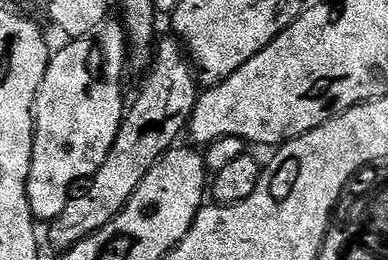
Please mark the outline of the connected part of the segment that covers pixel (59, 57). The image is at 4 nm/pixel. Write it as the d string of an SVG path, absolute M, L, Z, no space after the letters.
M108 17L104 23L97 25L97 29L93 29L93 33L64 44L60 51L52 54L35 98L35 140L27 178L27 200L39 221L56 219L71 198L76 186L74 183L78 179L90 180L97 169L105 165L105 157L109 157L109 149L117 141L125 114L123 74L129 71L129 52L122 22L118 18Z

